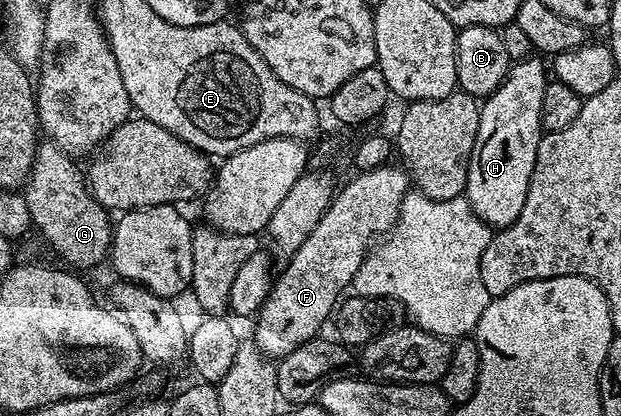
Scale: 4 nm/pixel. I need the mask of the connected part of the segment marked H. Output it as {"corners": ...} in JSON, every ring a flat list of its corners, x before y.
{"corners":[[537,57,516,60,516,62,510,66,509,72,505,74,504,81,495,88,492,93,484,96,483,102,481,103,479,133,475,133,475,149,471,153,471,161,469,162,469,168,467,169,467,185,465,186,463,198,471,205,471,209,474,213,491,229,500,229,507,225,511,225,519,217,519,213,523,213,523,201,527,201,527,189,531,185,531,173,535,169,535,157,537,156,539,141,543,134,541,130,541,106,543,105,543,89,547,82,547,67,546,64,544,67,540,61,542,62,542,60]]}

